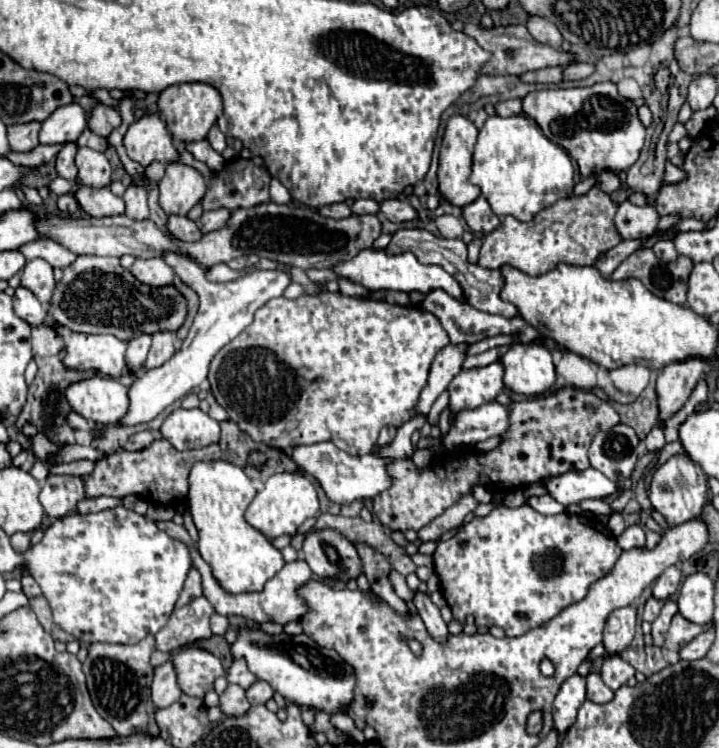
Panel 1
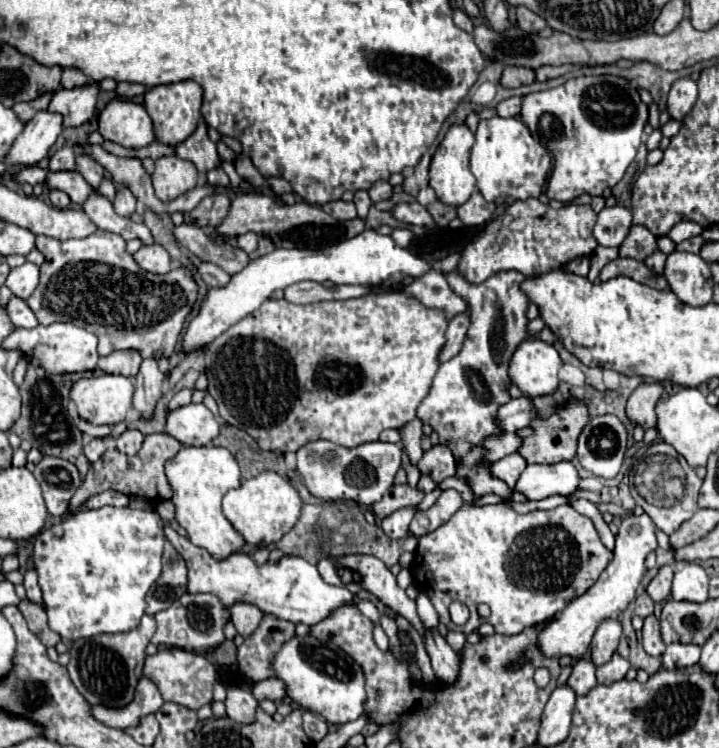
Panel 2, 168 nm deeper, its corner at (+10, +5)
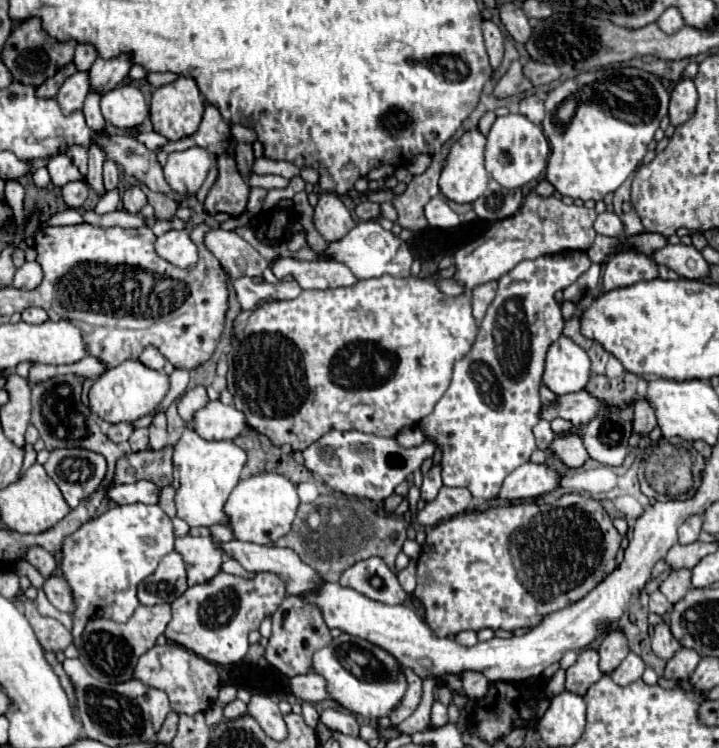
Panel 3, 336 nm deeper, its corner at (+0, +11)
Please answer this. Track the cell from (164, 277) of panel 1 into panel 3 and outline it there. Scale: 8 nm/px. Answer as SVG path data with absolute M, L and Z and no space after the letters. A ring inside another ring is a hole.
M170 230L170 232L162 234L154 242L154 250L160 258L168 260L170 264L174 264L178 268L190 268L198 260L198 252L196 252L192 240L188 238L186 230L182 230L182 232Z

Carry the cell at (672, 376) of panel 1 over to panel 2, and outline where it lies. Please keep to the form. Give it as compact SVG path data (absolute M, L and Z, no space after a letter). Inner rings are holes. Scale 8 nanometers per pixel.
M644 382L640 384L626 404L628 420L644 430L656 426L656 402L664 396L664 388L658 382Z

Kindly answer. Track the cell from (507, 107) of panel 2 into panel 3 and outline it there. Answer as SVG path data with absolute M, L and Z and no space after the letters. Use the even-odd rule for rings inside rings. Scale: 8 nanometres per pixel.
M536 94L526 96L520 100L520 114L524 114L528 120L532 120L534 124L540 124L544 118L544 104L540 102L540 98Z

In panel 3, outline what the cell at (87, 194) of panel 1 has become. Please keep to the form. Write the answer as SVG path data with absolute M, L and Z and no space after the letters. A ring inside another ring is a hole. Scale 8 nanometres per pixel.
M58 154L54 158L50 158L48 162L48 172L50 172L50 178L56 186L64 186L68 182L74 182L74 180L84 180L84 176L80 174L80 170L72 164L72 160L64 154Z

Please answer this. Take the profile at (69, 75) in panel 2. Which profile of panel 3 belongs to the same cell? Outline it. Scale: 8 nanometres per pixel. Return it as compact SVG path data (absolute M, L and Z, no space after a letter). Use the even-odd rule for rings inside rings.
M78 44L76 46L76 56L73 58L73 63L76 64L76 68L80 72L86 72L94 64L96 56L98 54L96 54L94 46L90 46L90 44Z

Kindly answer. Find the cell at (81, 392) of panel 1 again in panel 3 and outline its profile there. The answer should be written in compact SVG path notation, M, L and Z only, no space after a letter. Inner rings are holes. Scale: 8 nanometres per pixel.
M124 360L122 364L106 370L90 388L90 408L110 424L118 422L134 422L158 408L168 392L168 376L164 372L156 372L146 368L138 360Z

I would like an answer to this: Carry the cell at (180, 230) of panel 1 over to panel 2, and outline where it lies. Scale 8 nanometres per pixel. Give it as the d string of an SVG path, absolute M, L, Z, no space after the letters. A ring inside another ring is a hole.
M194 224L176 226L174 236L194 256L198 256L204 262L212 262L212 264L220 266L228 274L238 274L250 262L250 256L242 248L234 248L228 242L220 244L212 236L208 236L202 228L198 228Z

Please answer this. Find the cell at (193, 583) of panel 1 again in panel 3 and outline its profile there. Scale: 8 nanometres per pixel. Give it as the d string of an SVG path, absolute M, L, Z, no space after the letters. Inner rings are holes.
M172 550L168 556L162 558L158 572L142 582L142 588L138 588L138 600L144 606L172 604L178 596L186 592L186 580L188 576L184 558L176 550Z

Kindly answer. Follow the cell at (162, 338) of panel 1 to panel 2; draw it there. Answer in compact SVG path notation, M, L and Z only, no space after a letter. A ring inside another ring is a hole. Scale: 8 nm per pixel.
M146 358L136 376L136 392L134 392L134 408L142 420L154 418L156 402L162 398L162 388L166 386L166 374L158 370L158 362L154 358Z

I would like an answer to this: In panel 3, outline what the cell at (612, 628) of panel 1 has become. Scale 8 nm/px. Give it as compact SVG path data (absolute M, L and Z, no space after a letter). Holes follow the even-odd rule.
M614 626L614 628L604 636L602 644L598 646L600 670L602 670L604 674L612 672L612 670L626 658L628 652L630 652L630 650L628 650L628 640L626 640L624 632Z

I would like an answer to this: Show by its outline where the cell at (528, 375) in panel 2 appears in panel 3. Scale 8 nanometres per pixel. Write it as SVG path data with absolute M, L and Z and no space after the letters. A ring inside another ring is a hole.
M560 336L546 354L546 368L542 384L546 384L554 394L580 392L590 378L588 354L576 346L570 338Z

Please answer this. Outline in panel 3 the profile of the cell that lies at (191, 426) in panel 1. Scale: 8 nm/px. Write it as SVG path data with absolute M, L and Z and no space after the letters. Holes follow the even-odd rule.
M210 400L204 408L194 412L192 428L204 440L232 440L242 434L248 424L242 412L234 406L226 406L220 400Z

